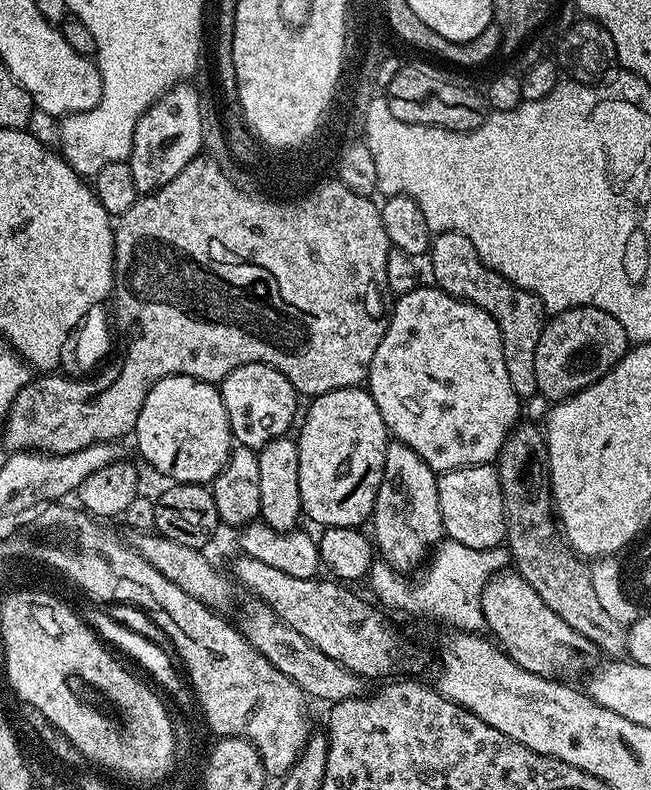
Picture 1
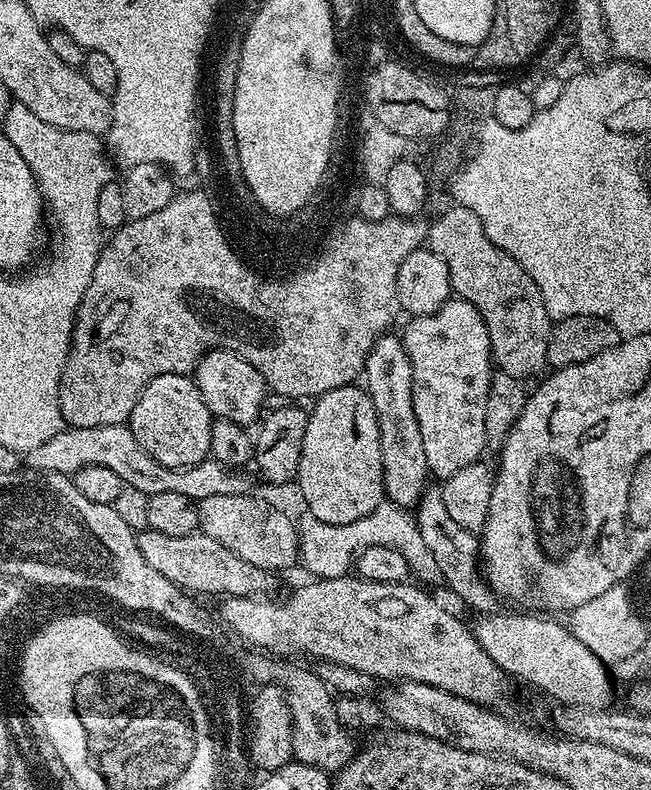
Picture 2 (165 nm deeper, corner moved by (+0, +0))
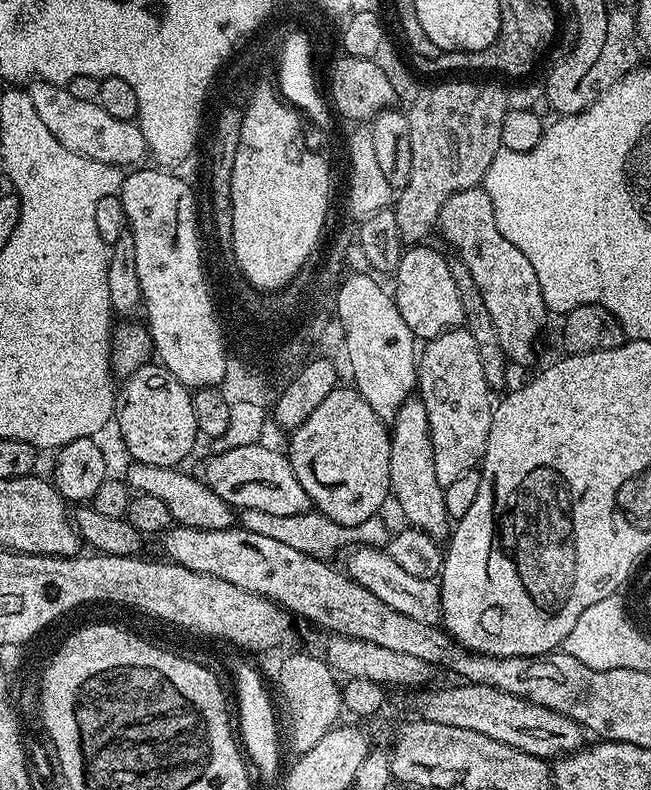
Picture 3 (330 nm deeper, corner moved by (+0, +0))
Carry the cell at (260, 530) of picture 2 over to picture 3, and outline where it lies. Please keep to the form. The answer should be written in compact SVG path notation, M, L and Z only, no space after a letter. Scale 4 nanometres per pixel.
M129 463L126 483L133 493L154 494L154 498L159 498L170 509L173 521L177 525L186 528L197 528L198 530L226 530L233 527L234 509L231 504L226 503L214 490L205 486L203 480L195 475L187 476L180 472L179 467L159 468L149 464Z

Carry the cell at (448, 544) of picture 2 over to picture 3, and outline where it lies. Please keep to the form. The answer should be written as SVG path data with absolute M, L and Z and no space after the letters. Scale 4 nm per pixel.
M413 398L402 402L402 410L398 410L395 419L390 422L390 496L400 507L411 527L430 534L435 540L443 541L450 532L450 517L444 505L444 487L438 482L438 474L434 474L434 442L430 438L430 417L426 415L424 401Z

